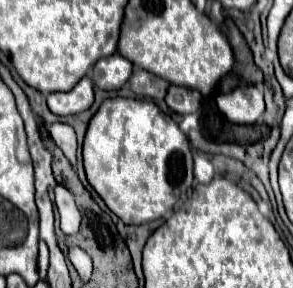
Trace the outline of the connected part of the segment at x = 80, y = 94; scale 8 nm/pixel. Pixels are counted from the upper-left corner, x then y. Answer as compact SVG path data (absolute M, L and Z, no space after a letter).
M81 78L81 82L69 90L69 92L53 92L47 96L47 106L53 114L57 116L67 116L67 114L81 114L91 108L95 100L95 90L93 90L93 80L91 78Z

